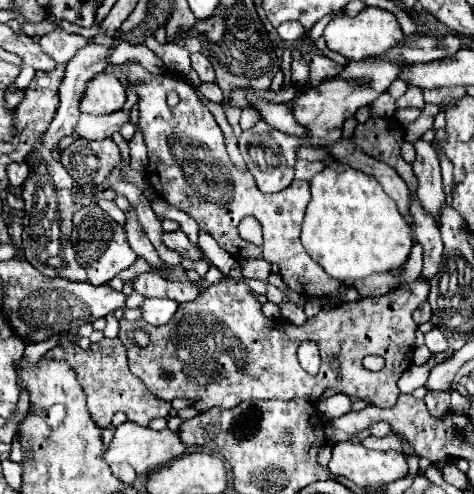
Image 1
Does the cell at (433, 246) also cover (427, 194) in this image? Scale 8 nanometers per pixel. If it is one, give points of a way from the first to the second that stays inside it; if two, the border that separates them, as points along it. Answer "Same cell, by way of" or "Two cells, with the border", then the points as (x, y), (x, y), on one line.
Two cells, with the border (414, 193), (423, 211), (431, 214), (435, 218), (435, 223), (440, 225)

